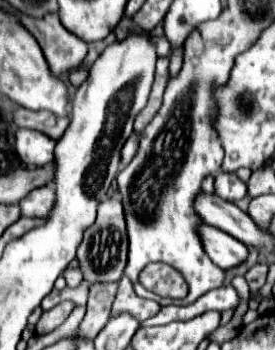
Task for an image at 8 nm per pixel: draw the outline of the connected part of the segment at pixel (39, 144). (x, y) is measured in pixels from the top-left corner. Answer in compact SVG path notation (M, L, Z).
M20 128L16 132L16 152L28 166L44 166L46 162L52 162L54 146L56 142L38 130Z

